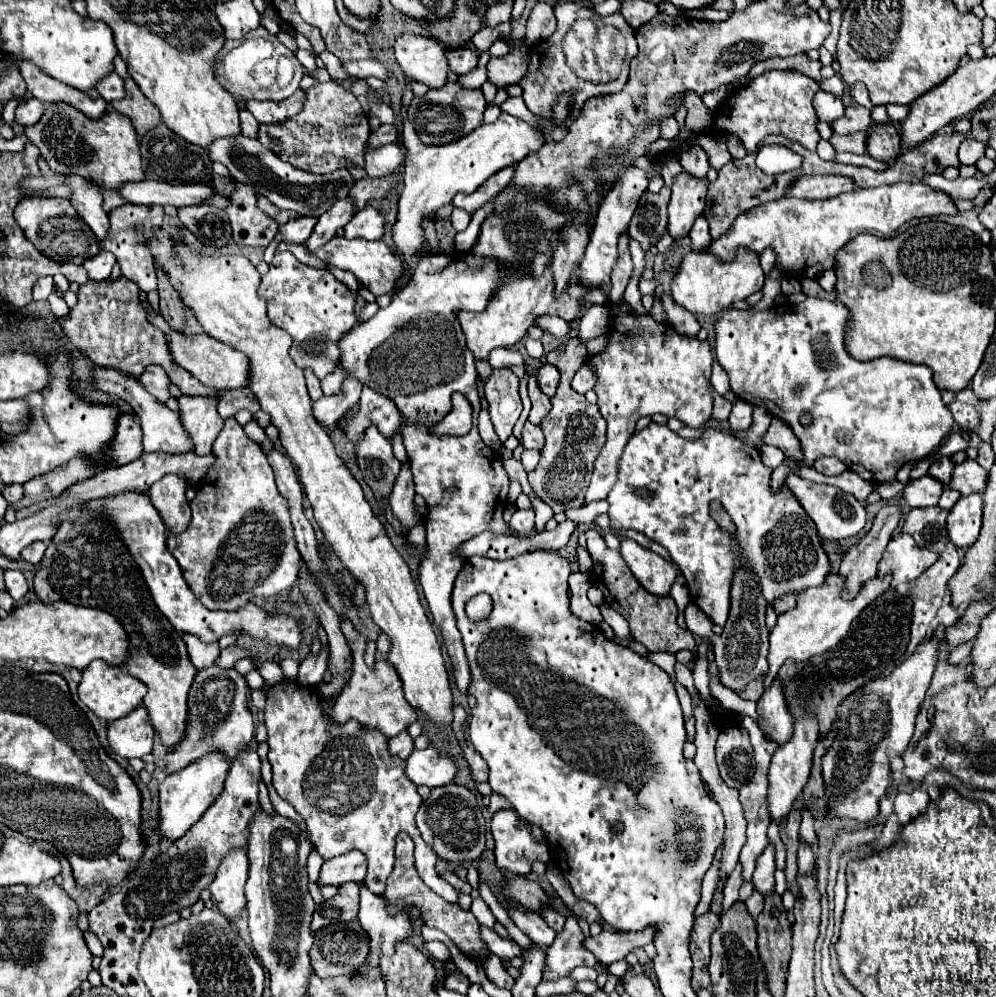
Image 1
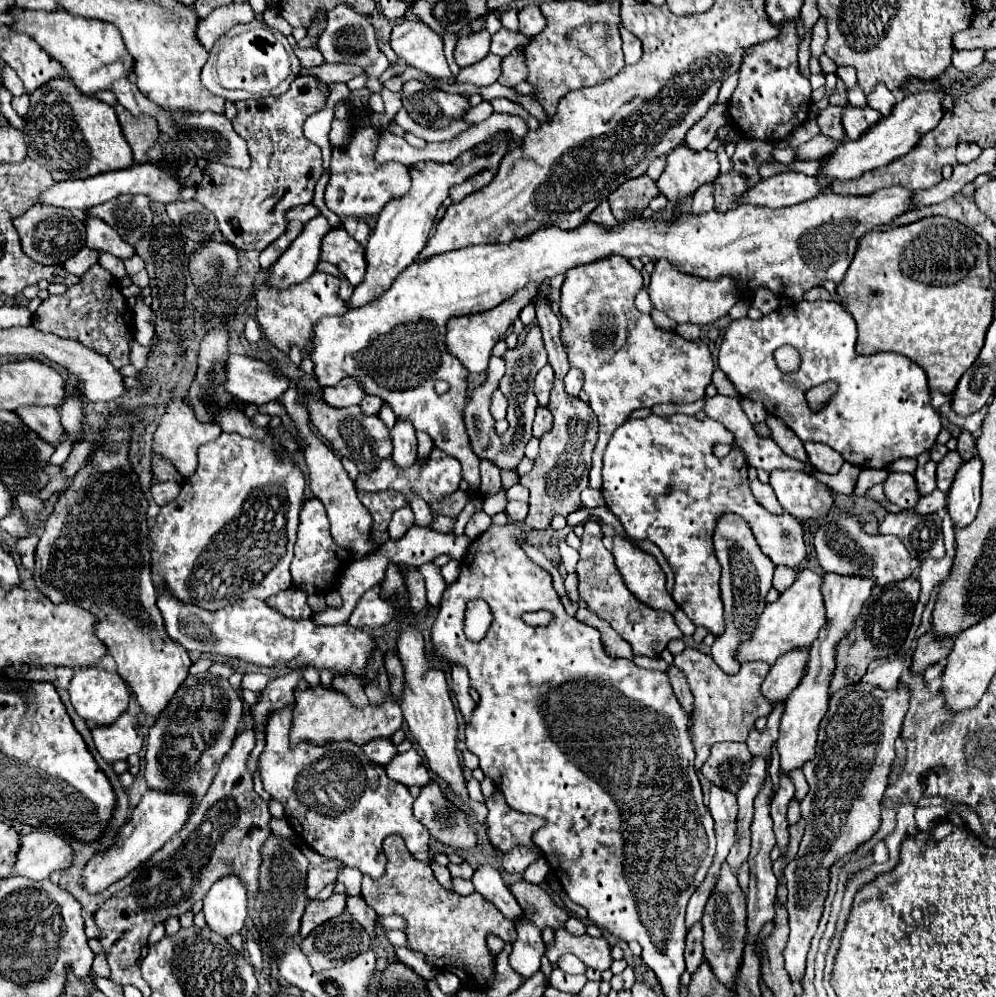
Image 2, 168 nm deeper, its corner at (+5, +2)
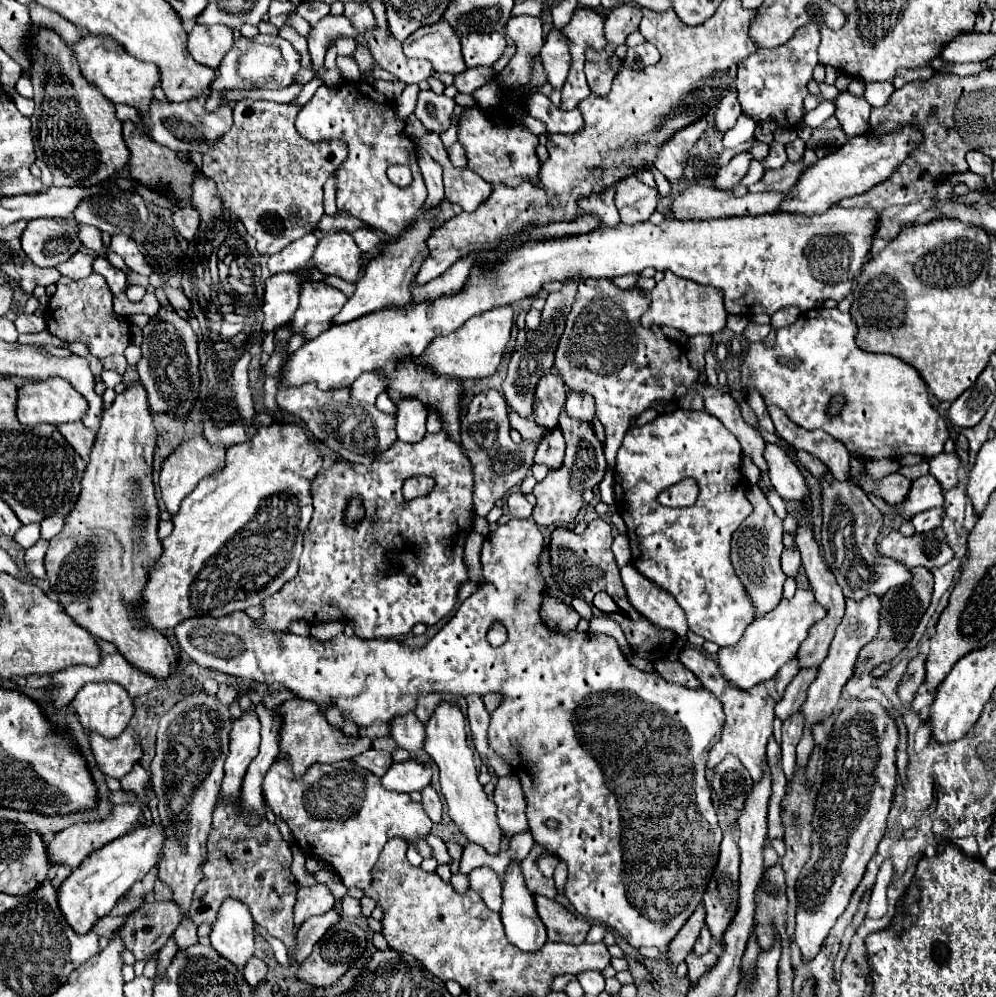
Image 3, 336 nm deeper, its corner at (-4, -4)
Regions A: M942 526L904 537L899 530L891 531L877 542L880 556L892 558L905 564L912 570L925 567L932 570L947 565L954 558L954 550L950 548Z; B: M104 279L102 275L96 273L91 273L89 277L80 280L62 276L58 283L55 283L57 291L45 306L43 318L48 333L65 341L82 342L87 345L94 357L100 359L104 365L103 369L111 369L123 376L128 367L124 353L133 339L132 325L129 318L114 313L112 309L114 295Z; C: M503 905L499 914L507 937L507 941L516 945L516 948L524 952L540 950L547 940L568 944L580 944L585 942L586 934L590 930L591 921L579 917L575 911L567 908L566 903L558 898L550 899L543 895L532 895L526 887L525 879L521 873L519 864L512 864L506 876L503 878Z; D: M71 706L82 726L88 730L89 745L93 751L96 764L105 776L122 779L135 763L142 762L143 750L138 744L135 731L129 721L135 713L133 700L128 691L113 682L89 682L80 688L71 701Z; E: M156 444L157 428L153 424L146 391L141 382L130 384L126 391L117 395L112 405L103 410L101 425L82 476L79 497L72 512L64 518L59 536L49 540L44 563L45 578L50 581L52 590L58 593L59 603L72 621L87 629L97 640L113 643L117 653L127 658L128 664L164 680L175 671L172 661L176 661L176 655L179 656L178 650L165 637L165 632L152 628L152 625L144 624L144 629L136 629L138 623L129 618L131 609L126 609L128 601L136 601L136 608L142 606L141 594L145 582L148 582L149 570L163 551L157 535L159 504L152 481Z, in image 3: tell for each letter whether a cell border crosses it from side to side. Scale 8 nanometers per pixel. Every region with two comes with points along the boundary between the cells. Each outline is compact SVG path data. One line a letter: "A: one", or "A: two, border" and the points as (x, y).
A: one
B: one
C: two, border (534, 896), (535, 911), (544, 926), (548, 939)
D: two, border (129, 726), (115, 737), (106, 737), (98, 732), (90, 732)
E: one

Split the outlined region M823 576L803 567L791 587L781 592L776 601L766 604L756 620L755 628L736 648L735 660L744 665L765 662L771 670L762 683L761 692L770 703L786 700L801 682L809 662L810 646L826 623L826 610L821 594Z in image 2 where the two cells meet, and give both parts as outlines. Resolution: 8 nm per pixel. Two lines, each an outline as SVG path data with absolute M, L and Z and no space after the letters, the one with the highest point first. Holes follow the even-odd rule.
M803 567L791 587L781 592L776 601L766 604L756 620L755 628L736 648L735 660L744 665L750 662L765 662L774 665L779 656L796 648L810 648L817 639L819 630L826 623L826 610L821 594L823 576Z
M796 648L775 660L761 687L761 692L770 703L786 700L801 682L809 662L809 653L808 648Z

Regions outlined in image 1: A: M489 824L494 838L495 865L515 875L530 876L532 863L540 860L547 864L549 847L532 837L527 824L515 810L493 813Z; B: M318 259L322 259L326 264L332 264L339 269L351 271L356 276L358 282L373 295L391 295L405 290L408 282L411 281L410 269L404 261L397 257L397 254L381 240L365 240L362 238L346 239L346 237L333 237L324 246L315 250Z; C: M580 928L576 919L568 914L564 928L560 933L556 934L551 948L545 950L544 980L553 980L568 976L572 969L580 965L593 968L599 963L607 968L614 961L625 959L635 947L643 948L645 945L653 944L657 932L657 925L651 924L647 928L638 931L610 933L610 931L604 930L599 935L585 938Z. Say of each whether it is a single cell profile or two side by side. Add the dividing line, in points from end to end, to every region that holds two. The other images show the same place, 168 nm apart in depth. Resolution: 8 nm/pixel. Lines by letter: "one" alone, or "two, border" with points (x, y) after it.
A: one
B: one
C: two, border (585, 938), (583, 944), (599, 962)

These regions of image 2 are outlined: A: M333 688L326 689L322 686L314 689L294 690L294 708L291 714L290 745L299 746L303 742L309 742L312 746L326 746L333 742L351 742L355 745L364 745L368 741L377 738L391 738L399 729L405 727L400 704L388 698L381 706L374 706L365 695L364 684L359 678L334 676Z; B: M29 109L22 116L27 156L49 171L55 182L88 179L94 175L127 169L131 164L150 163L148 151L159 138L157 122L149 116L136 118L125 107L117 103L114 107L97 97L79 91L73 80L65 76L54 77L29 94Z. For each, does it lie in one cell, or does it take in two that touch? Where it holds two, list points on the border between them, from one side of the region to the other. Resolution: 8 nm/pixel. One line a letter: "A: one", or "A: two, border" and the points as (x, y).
A: two, border (332, 688), (342, 692), (356, 708), (362, 708), (370, 704)
B: two, border (114, 107), (120, 131), (130, 148), (133, 163)

